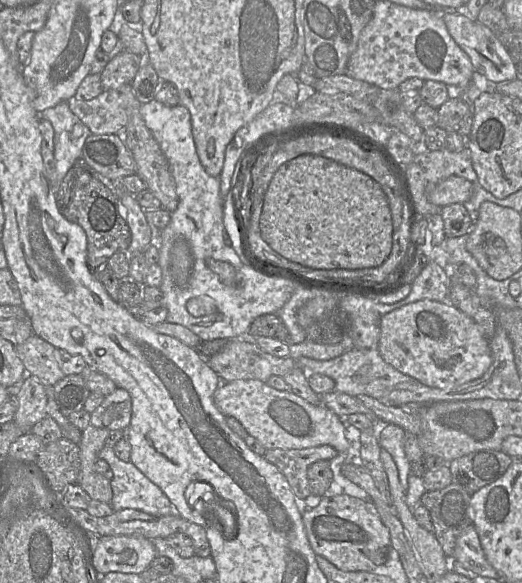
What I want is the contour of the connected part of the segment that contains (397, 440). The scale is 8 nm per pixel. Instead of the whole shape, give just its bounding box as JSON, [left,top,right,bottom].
[377,421,411,492]

